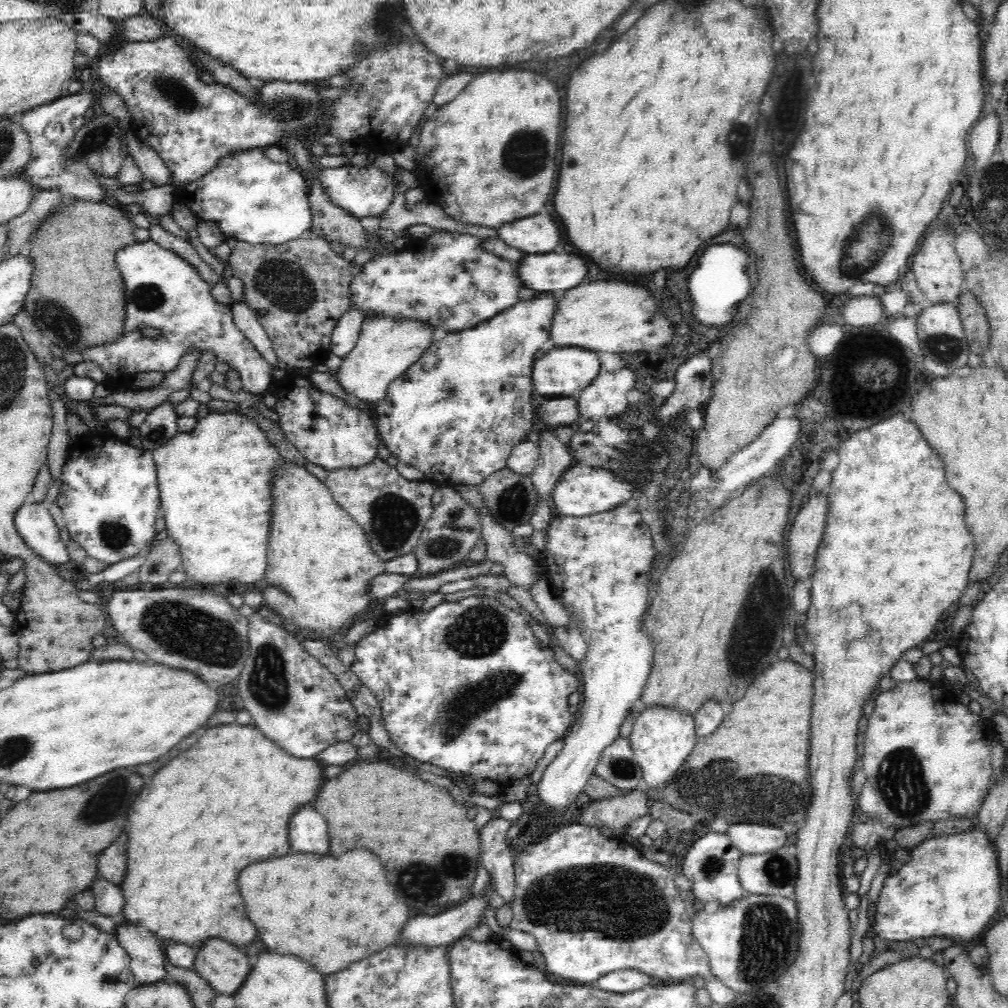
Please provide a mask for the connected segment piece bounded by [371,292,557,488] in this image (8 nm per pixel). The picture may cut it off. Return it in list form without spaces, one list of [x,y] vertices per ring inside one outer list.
[[[539,293],[536,298],[523,302],[519,300],[514,307],[504,310],[502,313],[494,315],[490,320],[478,324],[479,326],[471,327],[469,330],[464,330],[456,333],[447,333],[446,336],[438,336],[431,346],[423,351],[422,356],[414,362],[404,374],[395,378],[387,388],[385,398],[376,402],[372,406],[371,413],[373,414],[374,426],[378,433],[378,438],[384,441],[384,444],[402,464],[409,464],[418,468],[423,472],[423,479],[436,484],[438,487],[456,487],[458,485],[479,485],[484,482],[493,472],[498,472],[506,467],[508,456],[511,450],[518,443],[521,443],[526,432],[533,430],[535,412],[532,401],[533,386],[531,380],[532,367],[528,368],[528,362],[534,360],[534,354],[542,348],[547,340],[550,340],[550,328],[552,318],[554,318],[554,310],[556,309],[557,301],[552,293]]]

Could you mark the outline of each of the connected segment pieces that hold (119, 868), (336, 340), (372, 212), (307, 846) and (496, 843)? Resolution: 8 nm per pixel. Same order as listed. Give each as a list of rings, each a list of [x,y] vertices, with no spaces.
[[[126,830],[110,846],[102,850],[98,858],[97,874],[118,887],[122,885],[126,876],[126,848],[129,846],[129,837]]]
[[[351,304],[350,310],[342,315],[331,335],[331,352],[341,358],[350,354],[350,350],[355,347],[358,336],[360,336],[362,321],[362,312],[355,310],[355,305]]]
[[[371,163],[365,167],[354,165],[335,168],[320,167],[320,170],[315,172],[315,176],[322,183],[326,196],[330,197],[334,205],[359,219],[365,216],[382,217],[394,196],[393,178]]]
[[[304,806],[290,820],[290,844],[292,850],[306,854],[328,854],[330,842],[326,832],[326,820],[314,810],[314,806]]]
[[[492,818],[479,831],[482,864],[494,880],[496,892],[506,904],[514,900],[515,890],[512,846],[506,845],[506,832],[512,824],[508,820]]]

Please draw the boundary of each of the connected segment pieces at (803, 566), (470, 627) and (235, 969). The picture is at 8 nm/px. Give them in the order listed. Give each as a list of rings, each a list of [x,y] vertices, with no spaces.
[[[826,490],[804,499],[788,536],[787,563],[795,580],[810,580],[828,512]]]
[[[492,592],[486,595],[468,596],[457,602],[442,601],[426,612],[418,614],[398,614],[392,616],[390,622],[386,622],[384,628],[378,628],[376,632],[367,634],[354,644],[355,660],[352,662],[352,672],[366,685],[380,705],[382,721],[390,739],[408,757],[412,757],[422,763],[430,763],[440,766],[450,773],[460,772],[460,775],[474,776],[475,780],[492,780],[500,784],[514,784],[514,780],[520,780],[531,775],[536,768],[547,747],[555,740],[560,740],[569,732],[570,726],[576,720],[574,714],[570,713],[568,696],[572,692],[580,690],[581,681],[579,675],[564,669],[556,658],[552,648],[540,643],[534,635],[527,621],[520,613],[501,604]]]
[[[208,937],[196,951],[192,968],[210,983],[216,994],[234,996],[252,970],[248,955],[220,938]]]

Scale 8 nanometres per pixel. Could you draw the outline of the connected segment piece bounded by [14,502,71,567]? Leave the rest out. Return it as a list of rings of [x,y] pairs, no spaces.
[[[40,502],[22,503],[14,514],[14,526],[34,553],[57,567],[71,559],[47,507]]]

